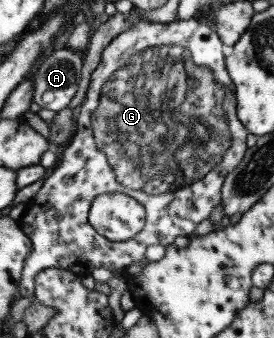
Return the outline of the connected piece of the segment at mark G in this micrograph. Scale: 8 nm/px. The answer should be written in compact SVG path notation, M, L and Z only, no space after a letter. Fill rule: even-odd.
M192 17L186 21L174 21L169 23L156 23L148 20L139 20L126 31L117 35L108 46L105 47L101 54L101 59L96 69L91 74L89 87L82 101L81 111L76 120L76 133L68 143L59 149L59 157L56 164L44 179L44 185L38 191L36 197L27 205L28 211L23 216L19 225L21 231L32 241L32 252L25 260L22 270L22 277L18 283L18 293L21 297L30 297L34 292L34 279L40 271L48 270L56 267L57 269L78 270L80 266L84 269L93 271L98 267L104 267L108 270L127 269L129 266L138 261L145 259L146 249L151 245L161 245L169 247L178 235L190 235L198 224L209 218L214 208L221 203L221 189L224 186L224 179L230 171L234 171L238 167L238 163L242 161L244 153L248 147L246 146L246 135L249 131L244 127L241 121L236 119L236 97L232 80L226 71L224 58L224 44L218 37L214 27L209 25L197 17ZM121 193L136 199L142 203L146 209L145 227L137 232L124 237L116 237L115 239L106 239L103 235L99 235L95 228L89 223L89 212L98 195Z

